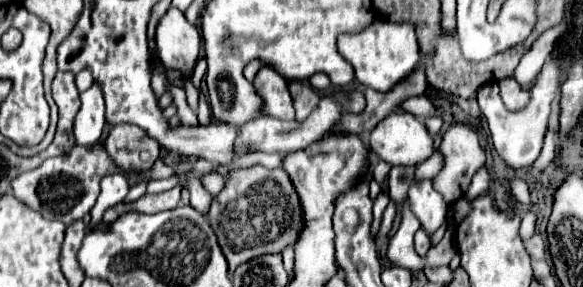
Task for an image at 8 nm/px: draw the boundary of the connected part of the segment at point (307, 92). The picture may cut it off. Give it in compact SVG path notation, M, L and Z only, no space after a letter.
M300 81L290 83L290 93L294 99L296 121L306 119L310 115L310 111L314 111L314 107L318 105L318 99L320 99L320 95L308 83L300 83Z

